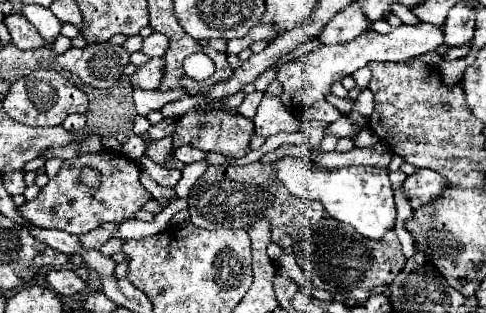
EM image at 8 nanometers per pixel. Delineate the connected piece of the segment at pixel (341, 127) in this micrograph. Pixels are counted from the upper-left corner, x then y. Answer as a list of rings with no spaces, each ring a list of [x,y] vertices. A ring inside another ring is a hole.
[[[342,115],[340,119],[330,124],[330,126],[325,130],[324,135],[333,134],[338,137],[351,136],[355,138],[362,129],[363,128],[360,129],[356,127],[347,115]]]

